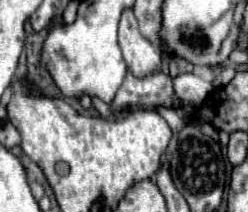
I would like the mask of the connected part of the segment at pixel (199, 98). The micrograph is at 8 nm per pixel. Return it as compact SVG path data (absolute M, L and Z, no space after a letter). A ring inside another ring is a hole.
M181 74L173 80L173 86L175 86L175 94L181 100L193 102L195 106L201 106L207 100L207 96L213 92L213 86L197 74Z

